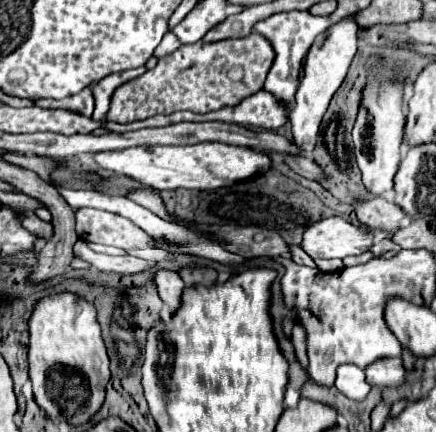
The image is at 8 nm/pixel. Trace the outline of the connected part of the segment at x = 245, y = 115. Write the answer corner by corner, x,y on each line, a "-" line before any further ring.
257,92
249,98
245,98
239,106
235,108
225,108
219,112
211,112
211,114
193,114
193,112
175,112
171,116
153,116
149,120
141,120
141,122
131,122
131,124
117,124
117,122
107,122
107,128
111,132
129,132
129,130
139,130
139,128
151,128
151,126
167,126
167,124
175,124
175,122
183,122
183,120
221,120
221,122
235,122
235,124
243,124
243,126
253,126
253,128
261,128
261,130
277,130
287,122
287,114
289,110
277,102
269,92

